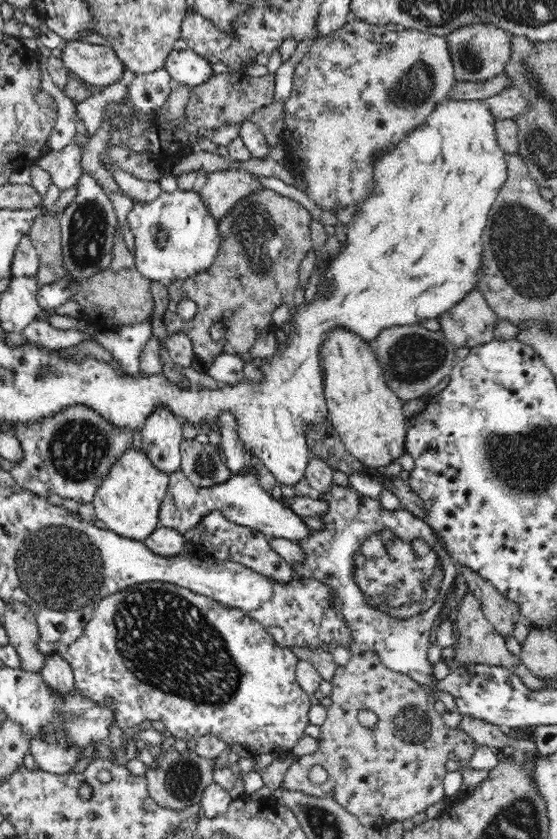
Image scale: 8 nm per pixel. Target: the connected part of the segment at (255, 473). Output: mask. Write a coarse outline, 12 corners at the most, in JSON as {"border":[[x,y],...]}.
{"border":[[257,456],[225,482],[196,488],[169,473],[160,527],[185,535],[220,510],[268,539],[314,530],[262,487]]}

